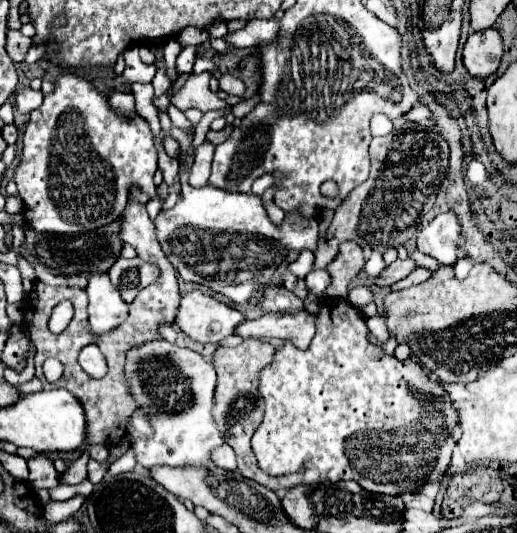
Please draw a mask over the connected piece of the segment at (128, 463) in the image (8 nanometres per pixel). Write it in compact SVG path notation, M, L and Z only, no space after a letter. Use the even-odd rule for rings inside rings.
M129 449L125 455L121 455L111 467L109 467L109 473L111 475L119 475L119 473L125 473L125 471L133 471L137 465L137 461L133 459L133 449Z

